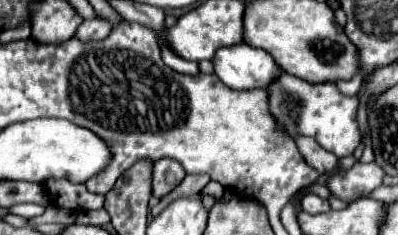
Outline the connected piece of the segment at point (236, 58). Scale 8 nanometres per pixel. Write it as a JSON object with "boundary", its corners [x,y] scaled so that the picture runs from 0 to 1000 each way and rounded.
{"boundary":[[[606,183],[595,200],[560,200],[540,251],[545,328],[590,379],[671,379],[716,302],[691,268],[666,209]]]}

